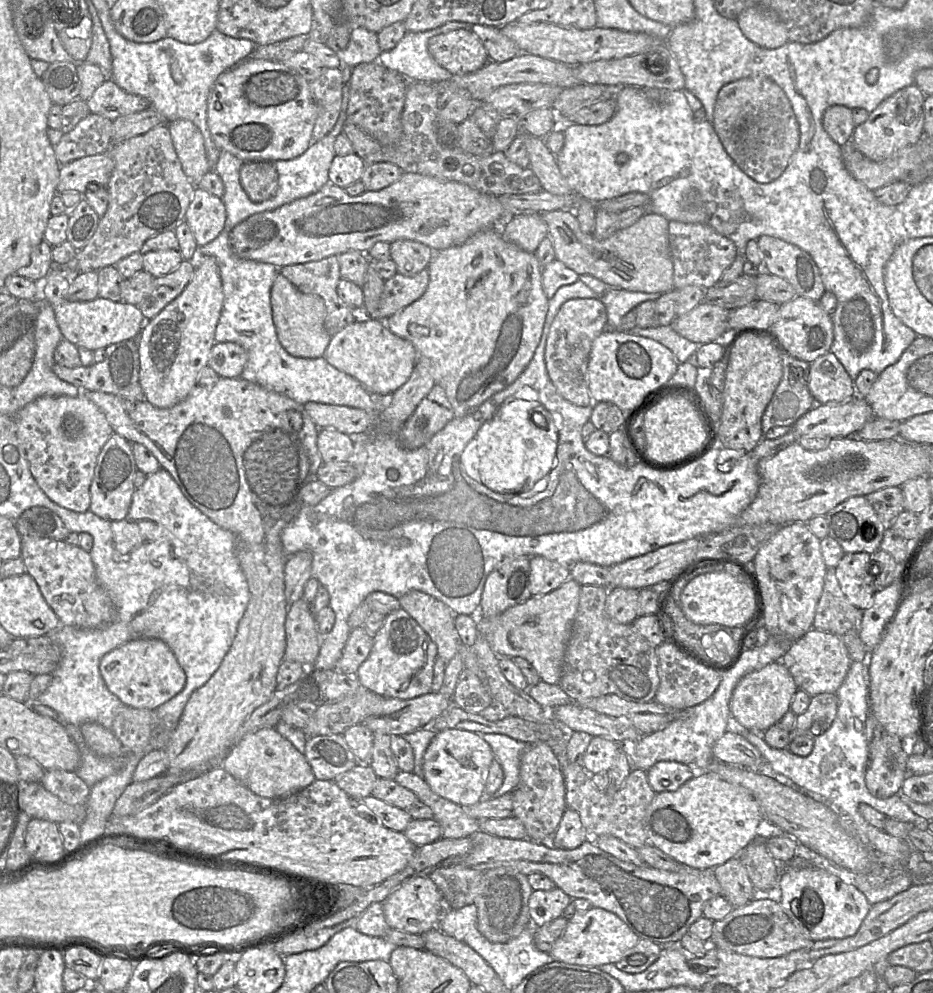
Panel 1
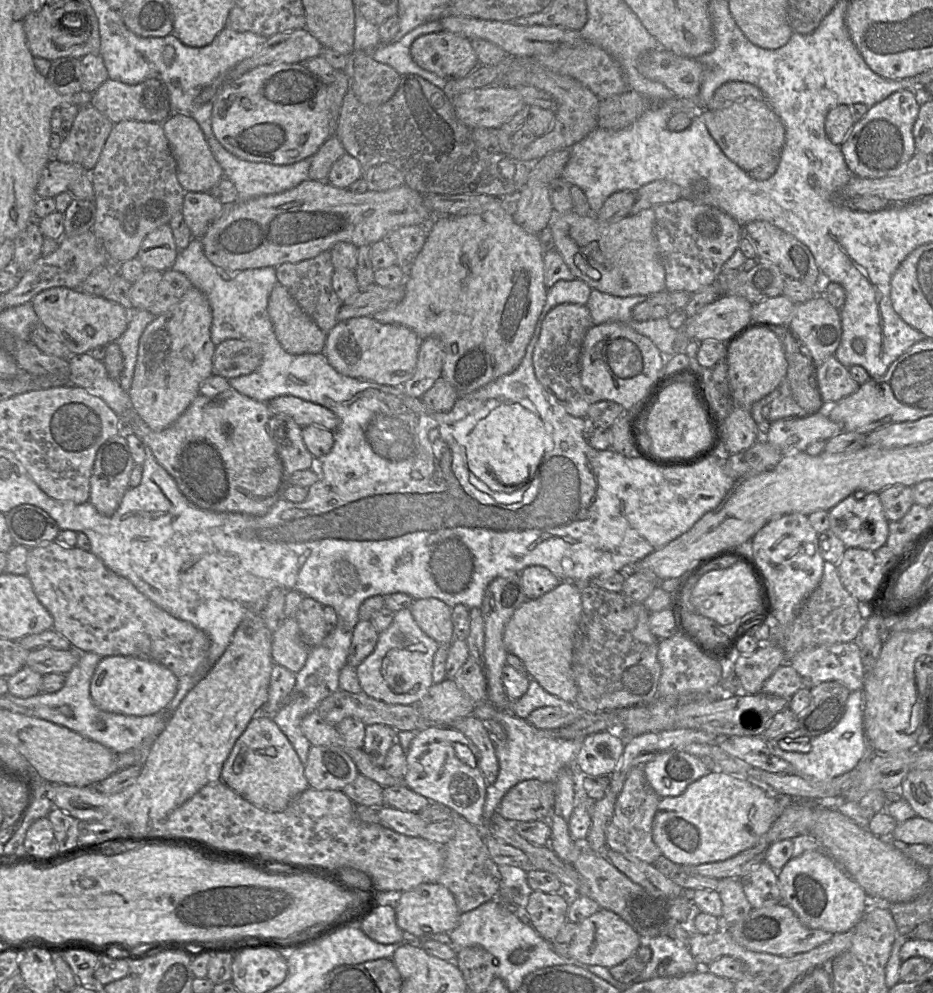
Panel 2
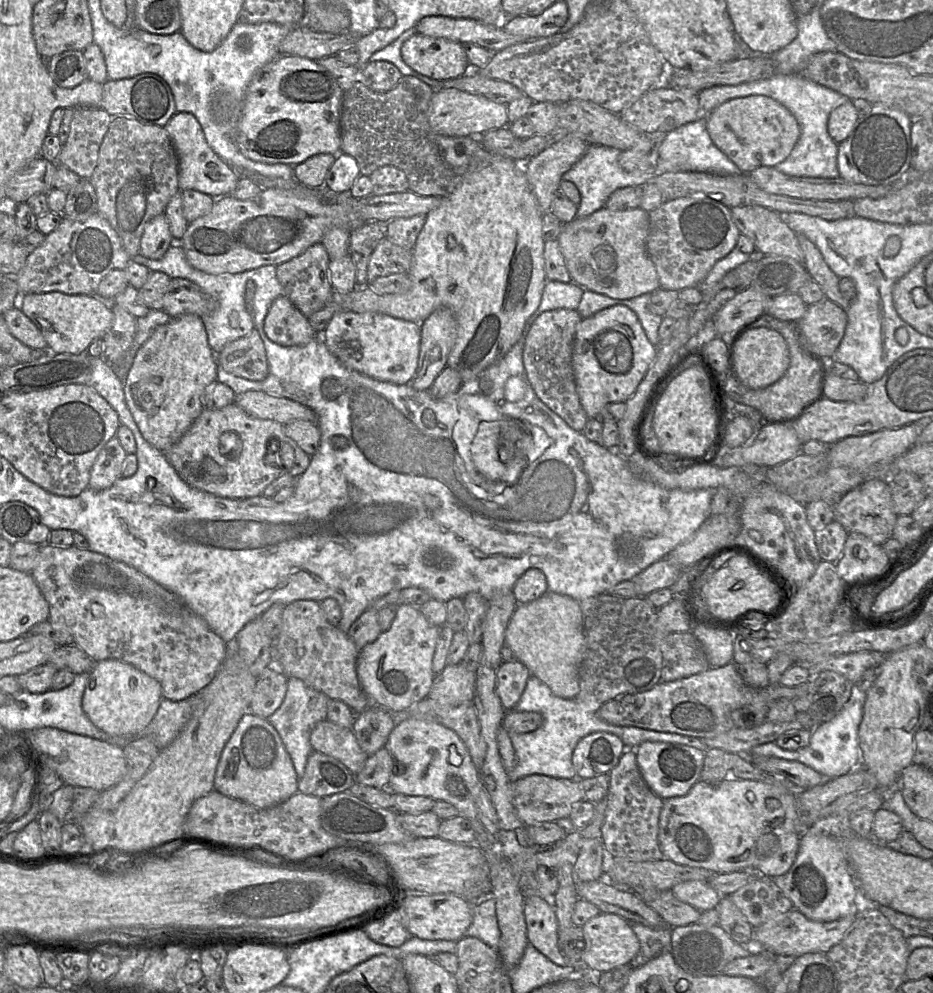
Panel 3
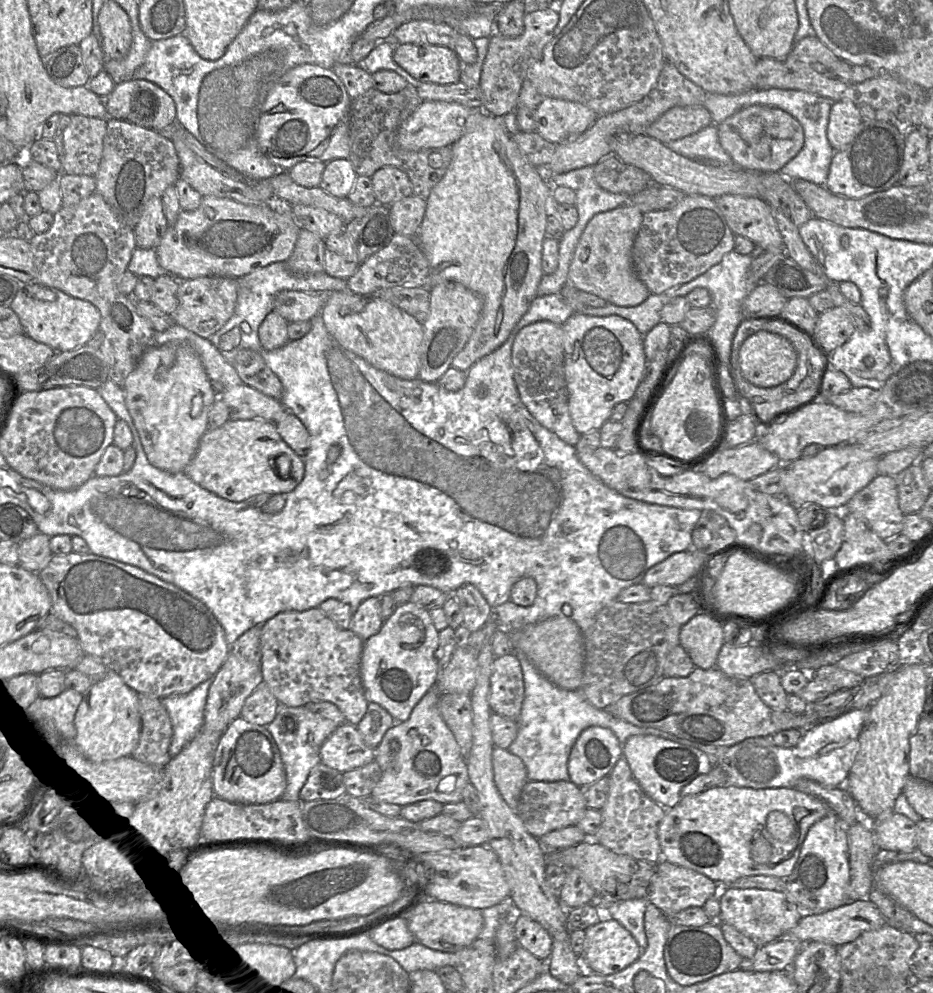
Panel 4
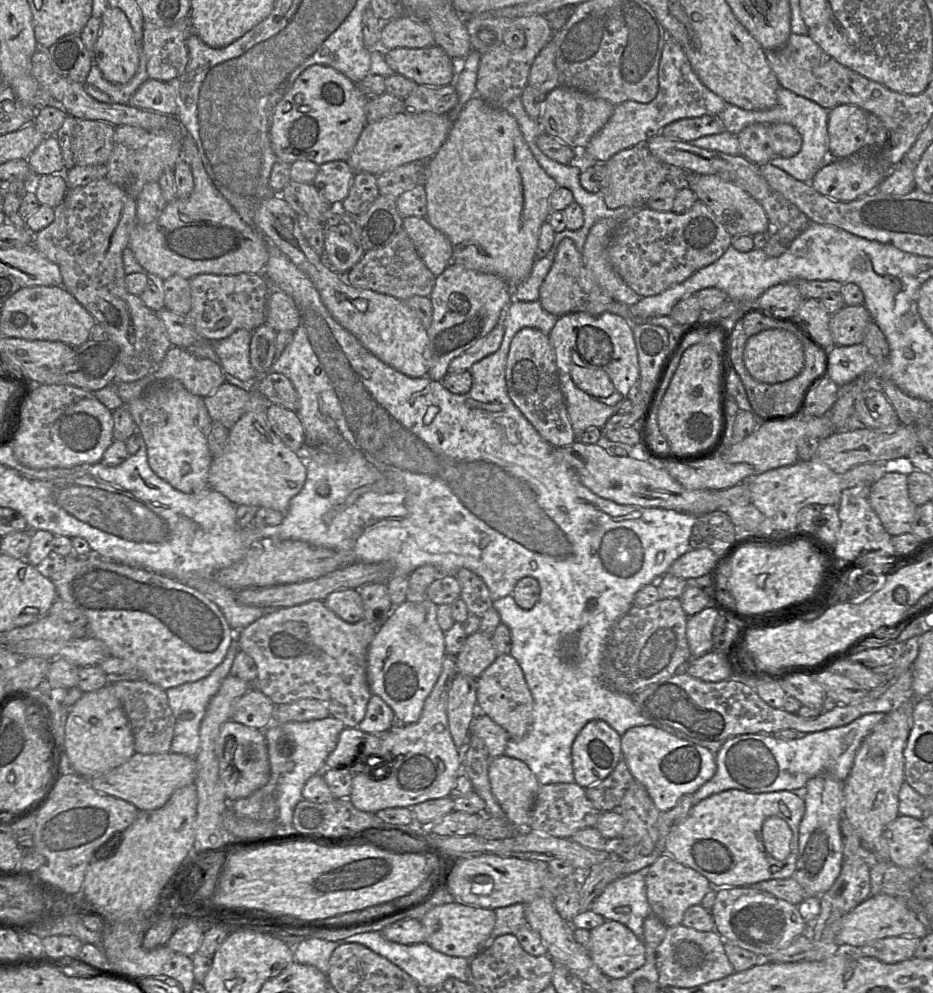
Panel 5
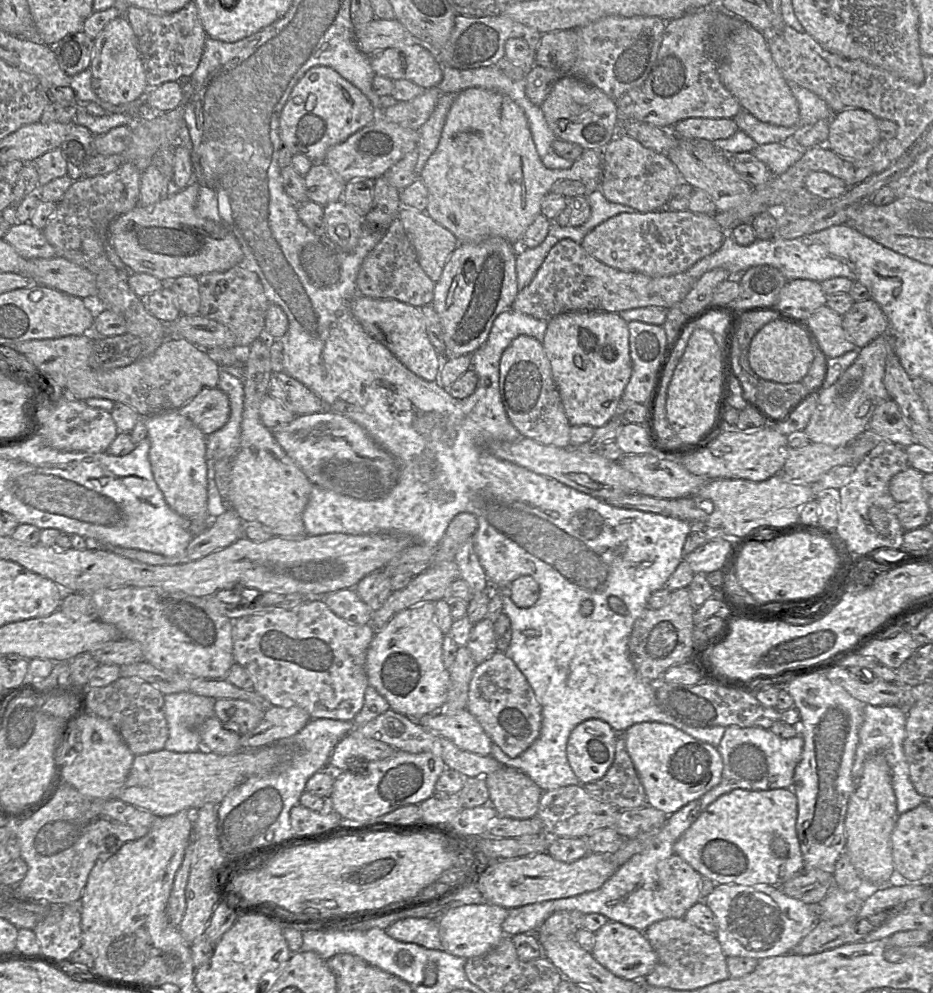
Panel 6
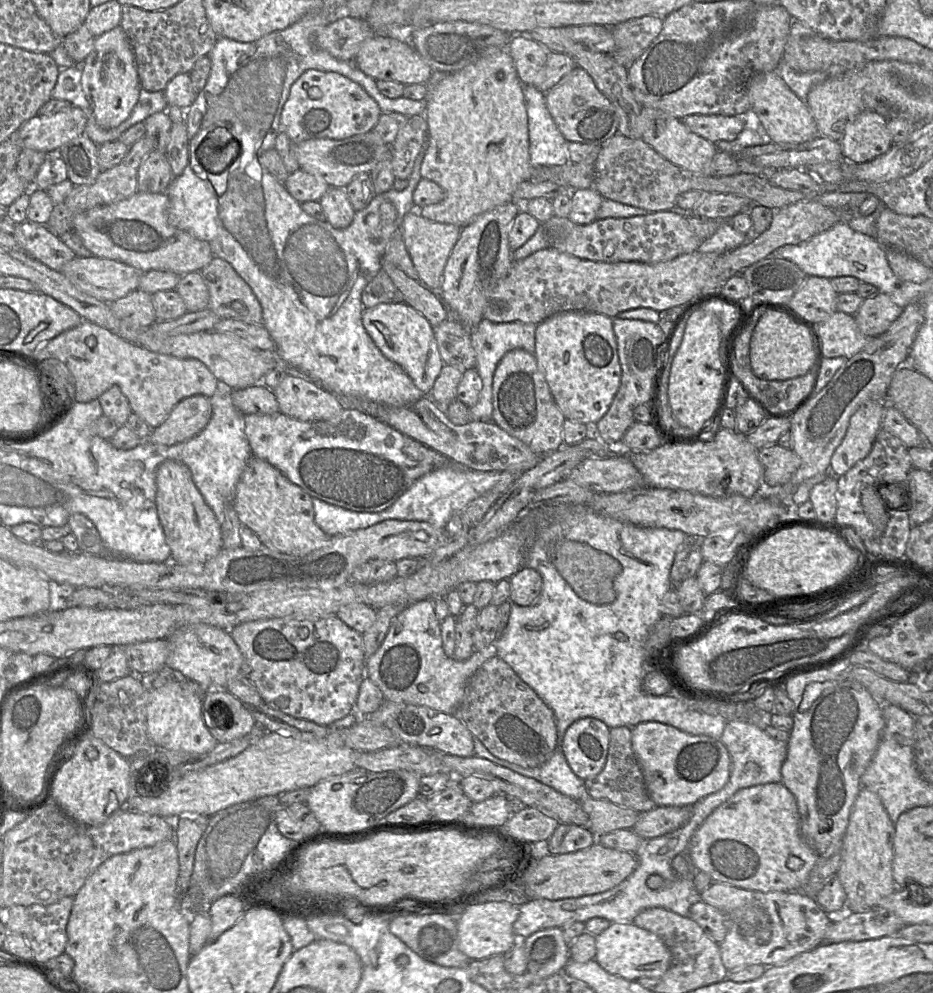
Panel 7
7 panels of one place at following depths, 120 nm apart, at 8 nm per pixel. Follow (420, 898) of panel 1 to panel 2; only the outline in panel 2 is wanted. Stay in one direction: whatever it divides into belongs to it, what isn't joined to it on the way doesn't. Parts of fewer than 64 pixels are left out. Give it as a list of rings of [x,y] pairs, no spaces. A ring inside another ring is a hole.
[[[440,883],[420,884],[401,893],[396,908],[396,923],[407,936],[430,939],[438,933],[449,933],[459,922],[460,911],[453,894]]]

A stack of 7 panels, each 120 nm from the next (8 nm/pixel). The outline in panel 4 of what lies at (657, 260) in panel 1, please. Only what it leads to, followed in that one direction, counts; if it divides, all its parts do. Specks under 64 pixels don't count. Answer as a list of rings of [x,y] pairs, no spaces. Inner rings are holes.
[[[630,204],[595,214],[575,249],[568,271],[569,283],[617,306],[634,307],[644,302],[650,291],[636,275],[632,263],[632,247],[642,219],[643,213]]]

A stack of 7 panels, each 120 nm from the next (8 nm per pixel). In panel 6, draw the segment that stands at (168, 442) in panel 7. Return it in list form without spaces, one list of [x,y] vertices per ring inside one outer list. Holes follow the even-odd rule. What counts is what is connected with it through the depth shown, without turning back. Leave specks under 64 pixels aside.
[[[218,387],[202,389],[178,411],[207,436],[227,423],[230,415],[229,398]]]

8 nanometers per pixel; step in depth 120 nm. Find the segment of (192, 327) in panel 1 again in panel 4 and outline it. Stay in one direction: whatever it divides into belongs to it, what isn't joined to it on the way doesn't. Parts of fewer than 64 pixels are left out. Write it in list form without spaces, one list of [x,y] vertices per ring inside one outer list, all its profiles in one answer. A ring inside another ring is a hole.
[[[184,344],[150,346],[122,387],[126,407],[139,433],[149,463],[165,472],[184,472],[198,448],[201,437],[208,430],[208,413],[219,395],[196,352]]]

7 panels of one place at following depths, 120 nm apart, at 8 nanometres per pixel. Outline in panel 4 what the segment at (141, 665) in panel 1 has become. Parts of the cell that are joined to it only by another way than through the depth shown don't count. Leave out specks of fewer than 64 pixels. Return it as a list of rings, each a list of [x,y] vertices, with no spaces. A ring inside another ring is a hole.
[[[108,671],[102,679],[94,680],[91,687],[83,693],[75,713],[74,725],[76,728],[75,746],[91,759],[103,762],[131,756],[138,744],[141,730],[138,693],[127,686],[117,673]]]

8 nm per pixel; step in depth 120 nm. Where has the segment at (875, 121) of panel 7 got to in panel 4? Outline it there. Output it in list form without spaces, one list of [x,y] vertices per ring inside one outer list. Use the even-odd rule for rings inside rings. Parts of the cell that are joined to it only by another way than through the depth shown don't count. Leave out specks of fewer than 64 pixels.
[[[850,100],[833,103],[827,126],[827,138],[835,151],[844,149],[855,137],[862,124],[858,109]]]

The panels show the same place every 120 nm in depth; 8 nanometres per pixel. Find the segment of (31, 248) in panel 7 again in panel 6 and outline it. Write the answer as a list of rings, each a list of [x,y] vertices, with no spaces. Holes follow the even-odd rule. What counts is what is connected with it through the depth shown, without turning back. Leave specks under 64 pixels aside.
[[[29,222],[11,226],[3,240],[9,243],[25,259],[56,257],[56,251],[47,241],[43,231]]]

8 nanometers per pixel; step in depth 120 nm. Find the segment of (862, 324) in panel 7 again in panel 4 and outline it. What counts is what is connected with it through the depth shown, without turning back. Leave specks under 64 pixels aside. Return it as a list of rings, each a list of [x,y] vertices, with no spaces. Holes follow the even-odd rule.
[[[833,308],[820,313],[811,340],[817,350],[829,358],[831,353],[843,345],[856,330],[849,315],[841,308]]]

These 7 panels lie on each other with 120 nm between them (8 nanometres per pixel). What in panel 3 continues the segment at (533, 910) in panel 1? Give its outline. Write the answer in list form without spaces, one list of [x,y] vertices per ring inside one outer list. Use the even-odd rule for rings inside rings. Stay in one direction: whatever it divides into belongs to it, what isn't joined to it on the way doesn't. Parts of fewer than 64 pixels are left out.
[[[529,895],[524,901],[524,917],[528,943],[550,961],[559,966],[573,966],[573,959],[566,958],[558,945],[558,922],[549,898]]]

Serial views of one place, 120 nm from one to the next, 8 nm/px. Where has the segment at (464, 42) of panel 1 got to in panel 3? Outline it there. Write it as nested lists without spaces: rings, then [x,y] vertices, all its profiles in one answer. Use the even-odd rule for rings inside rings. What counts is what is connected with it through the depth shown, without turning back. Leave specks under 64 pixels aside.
[[[420,34],[403,43],[401,57],[416,72],[438,81],[463,76],[470,68],[461,43]]]

